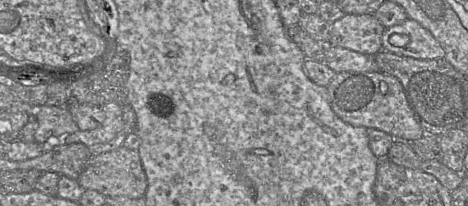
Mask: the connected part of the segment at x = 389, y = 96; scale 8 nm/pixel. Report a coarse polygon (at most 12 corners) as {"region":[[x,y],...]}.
{"region":[[379,70],[340,72],[326,88],[347,124],[395,140],[426,134],[402,84]]}

